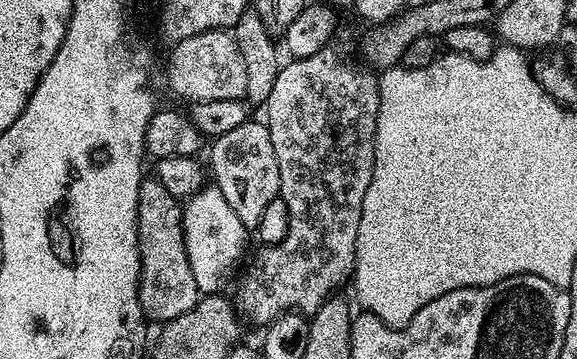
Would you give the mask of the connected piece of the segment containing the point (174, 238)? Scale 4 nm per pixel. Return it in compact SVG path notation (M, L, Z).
M145 177L140 181L140 189L138 191L138 237L140 238L140 290L148 293L148 291L164 291L164 316L165 320L178 317L179 314L186 313L195 307L201 298L198 284L194 282L194 273L190 269L190 257L186 253L186 241L184 240L184 207L181 200L174 197L174 193L170 193L170 189L166 189L166 185L162 185L162 181L155 177Z

